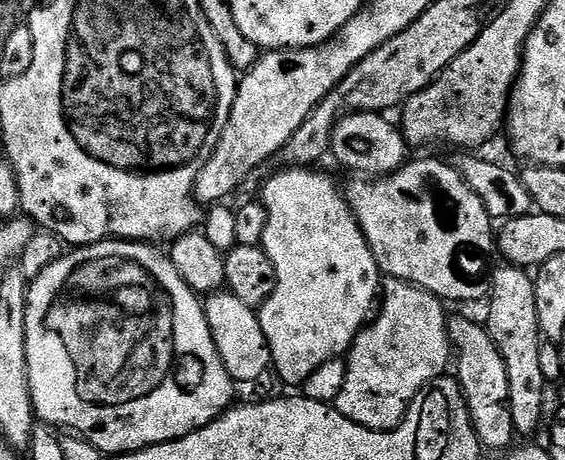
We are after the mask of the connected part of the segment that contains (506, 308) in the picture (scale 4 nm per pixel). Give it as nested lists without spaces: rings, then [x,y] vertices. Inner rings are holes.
[[[506,263],[500,264],[500,269],[496,268],[493,273],[493,280],[491,283],[491,292],[489,294],[489,302],[491,306],[487,309],[487,321],[485,320],[485,328],[488,335],[493,339],[493,343],[497,347],[497,351],[501,351],[501,359],[505,359],[505,371],[509,371],[509,403],[511,404],[511,414],[513,415],[513,423],[515,424],[516,434],[523,435],[523,433],[531,433],[539,425],[539,420],[543,417],[543,392],[549,388],[549,382],[541,373],[539,348],[541,346],[541,334],[539,331],[539,324],[537,323],[537,299],[535,298],[535,283],[532,274],[526,268],[517,265],[508,265]]]

